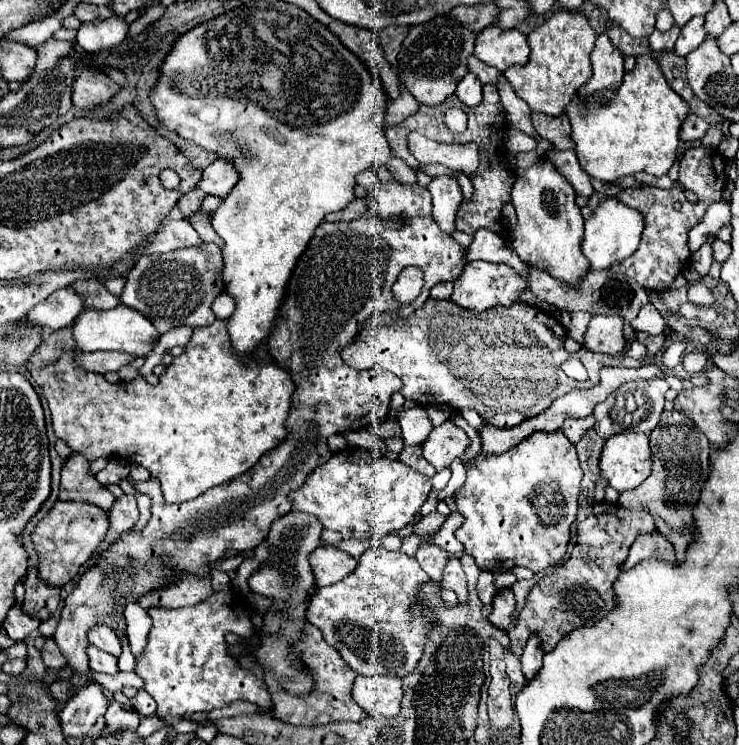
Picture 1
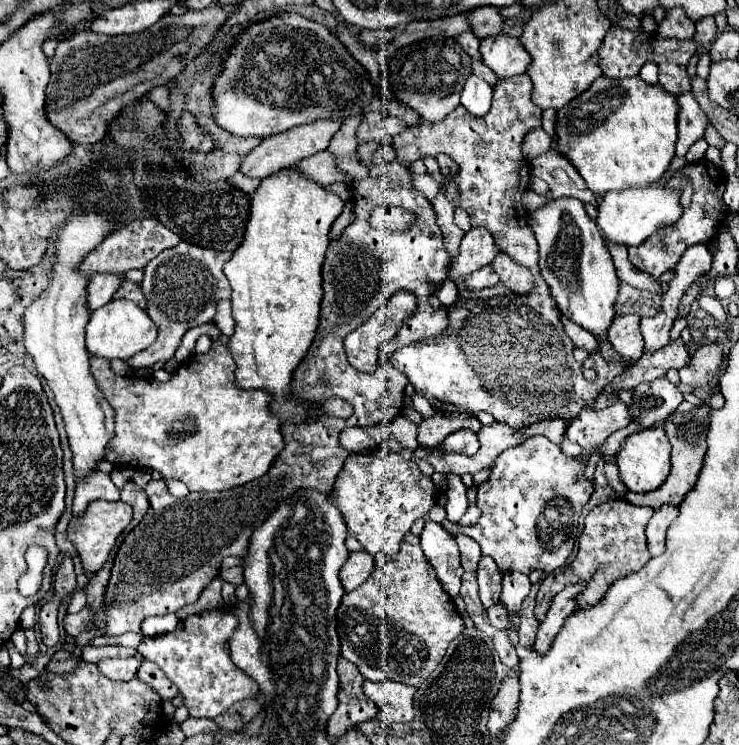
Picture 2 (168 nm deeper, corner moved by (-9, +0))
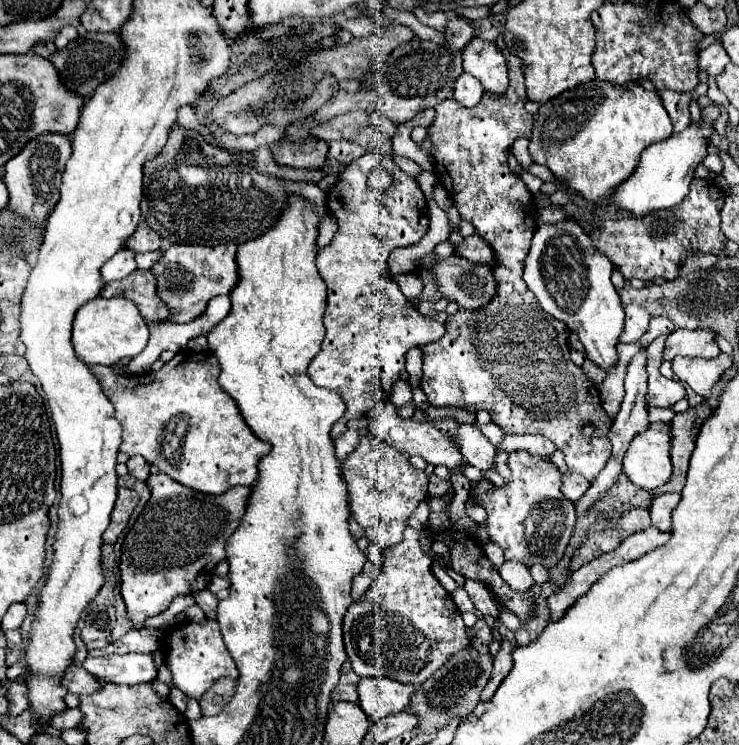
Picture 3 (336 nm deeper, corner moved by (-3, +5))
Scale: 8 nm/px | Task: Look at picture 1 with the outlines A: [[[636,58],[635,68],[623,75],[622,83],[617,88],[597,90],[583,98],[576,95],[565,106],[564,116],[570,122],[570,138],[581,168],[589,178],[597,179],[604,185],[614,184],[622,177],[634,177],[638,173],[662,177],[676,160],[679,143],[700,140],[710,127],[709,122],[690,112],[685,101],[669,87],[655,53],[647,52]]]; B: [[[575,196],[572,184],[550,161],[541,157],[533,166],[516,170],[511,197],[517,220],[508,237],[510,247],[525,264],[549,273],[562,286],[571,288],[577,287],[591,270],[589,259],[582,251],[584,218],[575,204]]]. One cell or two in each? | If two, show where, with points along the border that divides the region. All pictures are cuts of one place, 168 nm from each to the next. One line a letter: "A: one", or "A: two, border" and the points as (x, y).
A: two, border (690, 112), (680, 124), (678, 131), (678, 139), (680, 141)
B: one

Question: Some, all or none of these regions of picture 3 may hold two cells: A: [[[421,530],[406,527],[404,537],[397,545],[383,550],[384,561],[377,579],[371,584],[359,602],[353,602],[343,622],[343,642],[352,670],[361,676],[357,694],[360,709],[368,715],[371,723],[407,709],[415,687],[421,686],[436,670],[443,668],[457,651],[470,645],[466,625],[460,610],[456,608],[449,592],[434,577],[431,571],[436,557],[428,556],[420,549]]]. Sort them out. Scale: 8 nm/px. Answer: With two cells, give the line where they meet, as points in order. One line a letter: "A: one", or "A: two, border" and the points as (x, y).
A: two, border (361, 677), (390, 677), (403, 683), (410, 683), (414, 687)

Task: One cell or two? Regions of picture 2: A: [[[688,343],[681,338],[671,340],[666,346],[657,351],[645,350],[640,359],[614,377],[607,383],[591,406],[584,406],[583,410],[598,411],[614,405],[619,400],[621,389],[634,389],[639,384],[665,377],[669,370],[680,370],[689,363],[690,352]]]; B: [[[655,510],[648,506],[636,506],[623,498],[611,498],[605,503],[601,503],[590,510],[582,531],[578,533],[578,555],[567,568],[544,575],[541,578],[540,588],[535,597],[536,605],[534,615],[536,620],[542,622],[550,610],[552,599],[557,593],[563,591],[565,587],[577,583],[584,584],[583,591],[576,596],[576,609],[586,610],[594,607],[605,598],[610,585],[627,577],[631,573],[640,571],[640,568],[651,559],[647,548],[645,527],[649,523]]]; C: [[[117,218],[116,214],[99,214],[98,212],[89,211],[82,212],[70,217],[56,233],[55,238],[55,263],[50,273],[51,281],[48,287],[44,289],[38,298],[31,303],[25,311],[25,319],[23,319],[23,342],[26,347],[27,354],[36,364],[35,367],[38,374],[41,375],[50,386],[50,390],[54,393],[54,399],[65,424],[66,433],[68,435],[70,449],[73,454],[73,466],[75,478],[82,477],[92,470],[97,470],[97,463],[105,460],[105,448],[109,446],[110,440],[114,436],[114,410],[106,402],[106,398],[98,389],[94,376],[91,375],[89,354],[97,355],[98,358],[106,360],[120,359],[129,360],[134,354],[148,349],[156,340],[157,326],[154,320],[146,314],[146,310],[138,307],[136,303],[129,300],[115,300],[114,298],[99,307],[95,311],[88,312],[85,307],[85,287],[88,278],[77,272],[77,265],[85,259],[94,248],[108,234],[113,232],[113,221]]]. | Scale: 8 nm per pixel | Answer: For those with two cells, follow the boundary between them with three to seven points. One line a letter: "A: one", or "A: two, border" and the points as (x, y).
A: one
B: one
C: two, border (90, 312), (84, 327), (85, 349), (89, 353)

